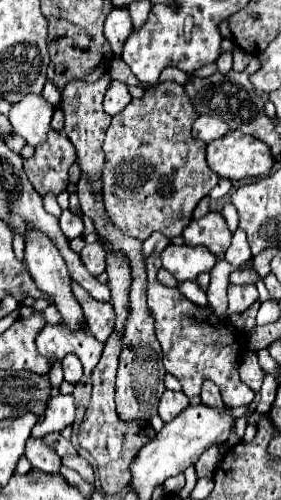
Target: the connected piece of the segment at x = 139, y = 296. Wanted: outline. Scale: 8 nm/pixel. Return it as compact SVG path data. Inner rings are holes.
M81 175L81 181L77 185L79 191L79 201L81 201L81 209L85 215L91 217L91 221L95 223L95 229L99 231L101 239L109 241L113 249L123 251L129 261L131 261L131 269L133 269L133 285L131 285L131 315L123 333L123 351L119 355L119 369L117 369L117 385L115 385L115 403L117 403L117 411L121 415L121 419L151 419L157 413L157 403L159 403L159 395L163 395L165 387L163 387L163 377L165 377L165 367L161 363L161 347L159 341L155 339L155 329L153 329L153 319L147 307L147 275L145 275L145 259L141 255L141 241L123 235L109 219L103 203L99 201L97 195L91 193L89 185L87 185L87 177Z

